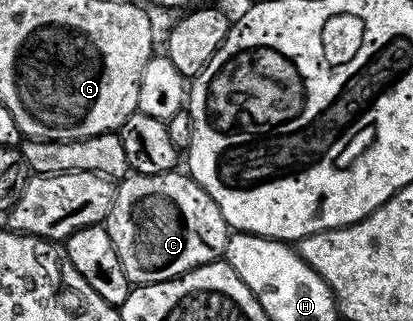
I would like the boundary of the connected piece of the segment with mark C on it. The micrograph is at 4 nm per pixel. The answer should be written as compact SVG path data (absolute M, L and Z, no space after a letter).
M173 170L164 173L152 174L151 176L142 176L137 174L127 175L125 180L117 181L114 190L114 201L110 207L110 212L107 214L104 226L108 230L108 238L112 238L112 246L116 246L116 254L120 258L120 266L124 266L124 274L130 279L131 285L137 286L140 284L155 284L156 282L164 282L176 278L185 272L191 272L193 268L198 268L201 264L210 264L214 260L223 259L226 242L228 237L228 225L226 219L220 214L220 210L216 206L216 202L199 187L188 174L182 176L178 170Z

